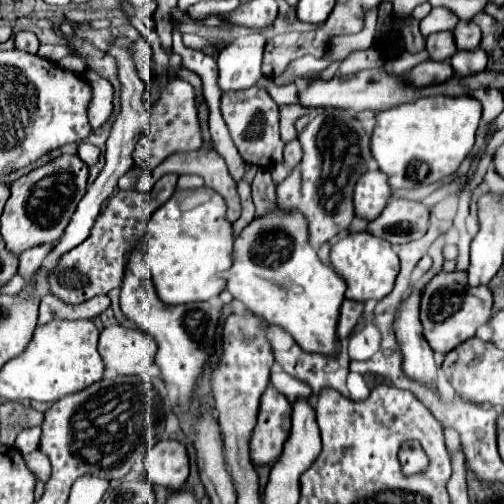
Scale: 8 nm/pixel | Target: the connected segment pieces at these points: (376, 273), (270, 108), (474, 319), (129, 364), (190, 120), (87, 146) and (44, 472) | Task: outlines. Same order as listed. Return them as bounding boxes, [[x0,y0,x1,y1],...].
[[330,233,398,301],[220,87,284,167],[420,271,492,353],[98,325,156,375],[132,77,202,169],[78,143,100,167],[24,449,50,483]]

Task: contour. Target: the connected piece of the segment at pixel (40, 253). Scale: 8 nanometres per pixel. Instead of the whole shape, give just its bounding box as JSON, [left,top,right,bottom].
[20,245,52,283]

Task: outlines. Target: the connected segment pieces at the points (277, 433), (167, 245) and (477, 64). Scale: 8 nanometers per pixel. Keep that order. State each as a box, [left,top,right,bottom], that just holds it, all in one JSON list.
[[250,387,292,465],[140,187,232,305],[450,49,488,75]]

